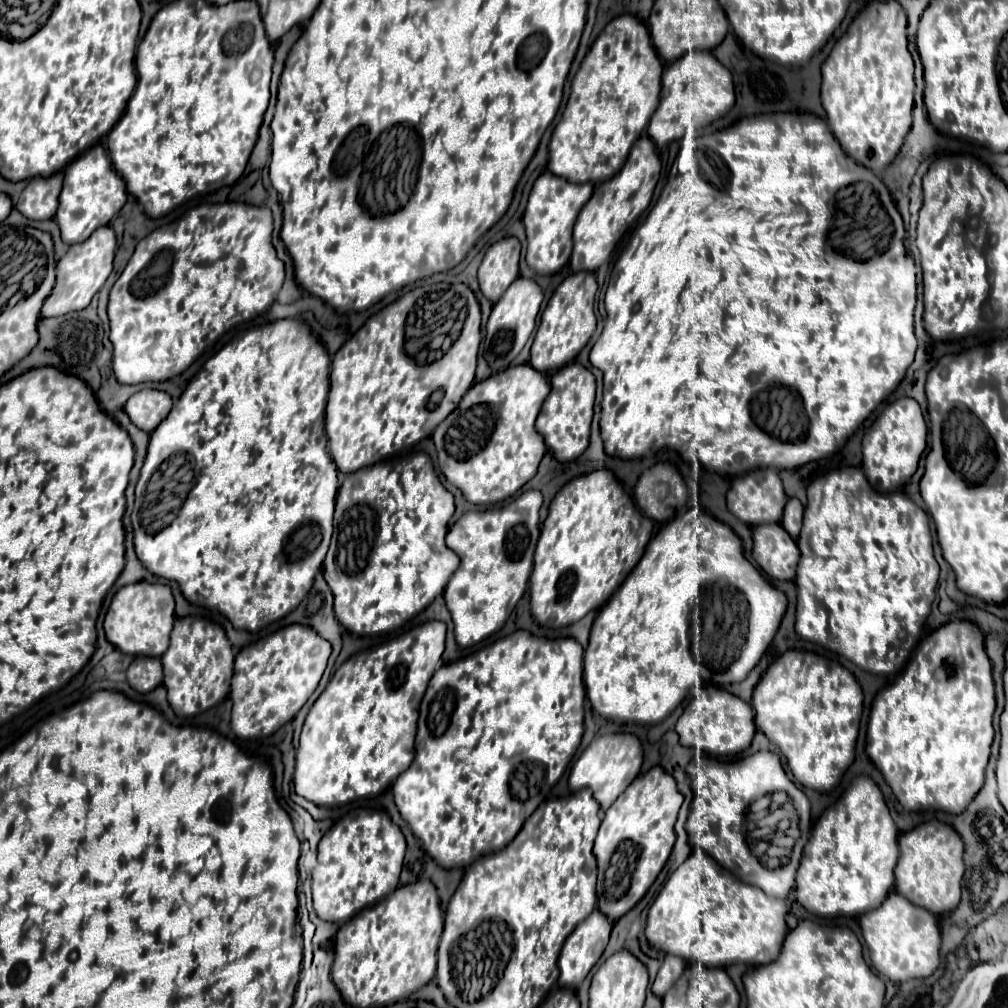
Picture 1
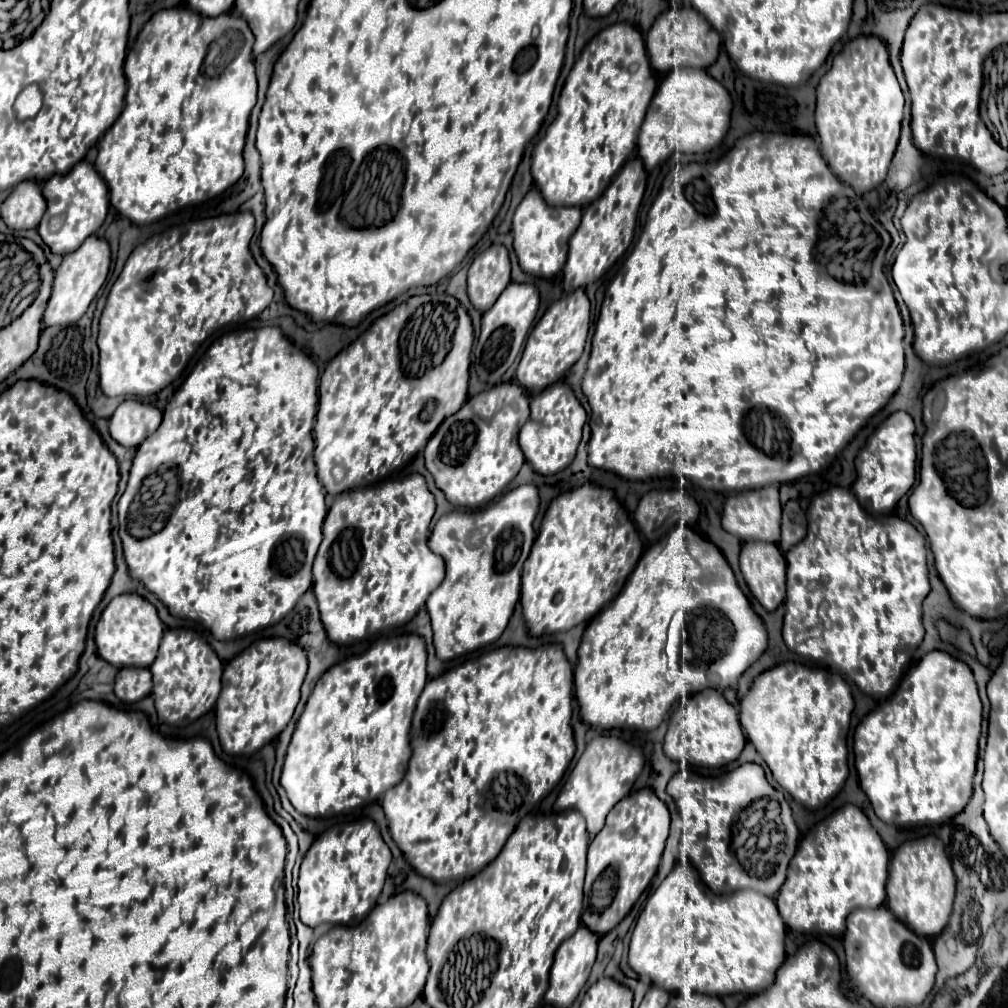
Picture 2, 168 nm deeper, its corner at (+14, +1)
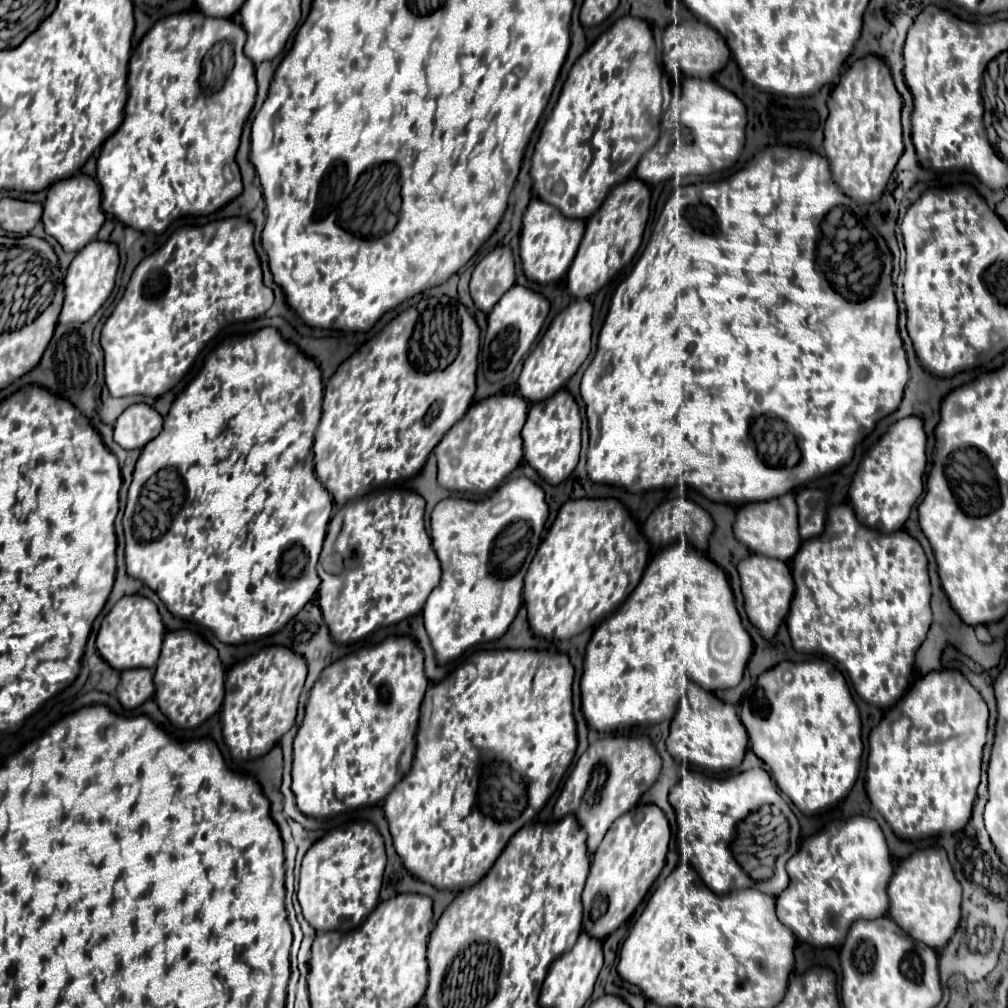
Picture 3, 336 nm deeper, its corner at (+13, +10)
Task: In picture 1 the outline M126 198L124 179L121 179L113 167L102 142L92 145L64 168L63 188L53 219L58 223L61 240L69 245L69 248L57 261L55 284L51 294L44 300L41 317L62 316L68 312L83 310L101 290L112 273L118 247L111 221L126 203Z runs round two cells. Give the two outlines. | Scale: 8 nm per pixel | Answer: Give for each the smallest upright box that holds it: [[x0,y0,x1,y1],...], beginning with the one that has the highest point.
[[53,143,127,245],[41,224,117,317]]

